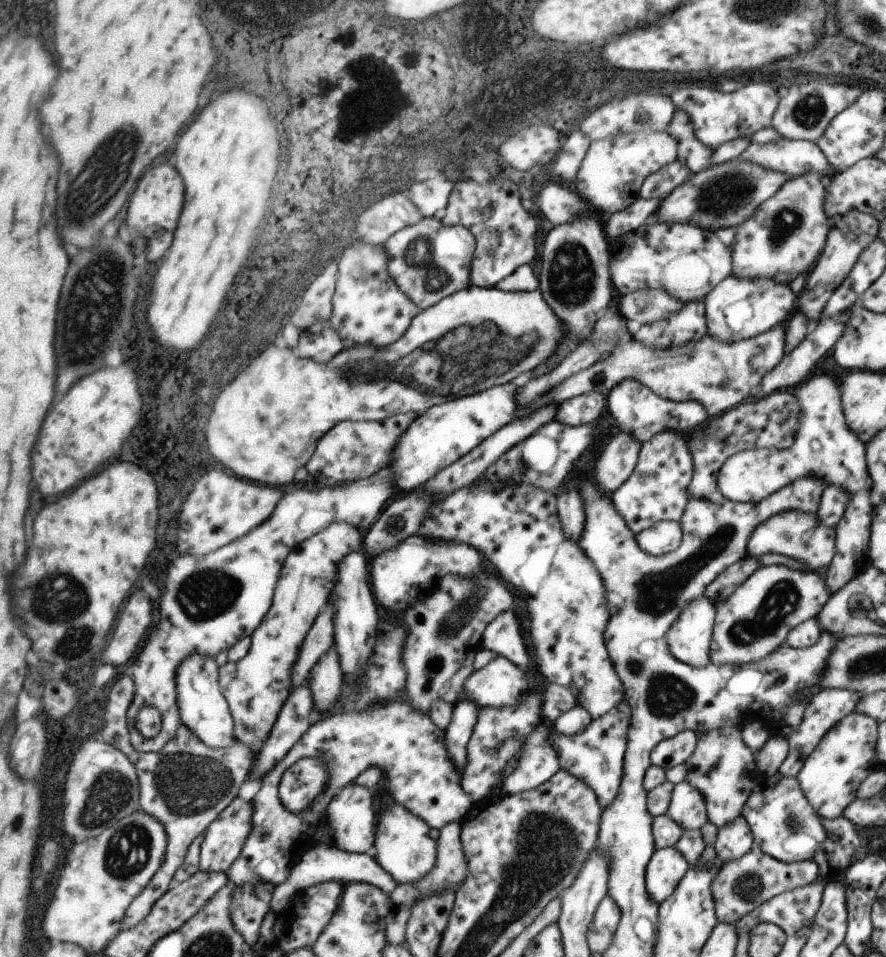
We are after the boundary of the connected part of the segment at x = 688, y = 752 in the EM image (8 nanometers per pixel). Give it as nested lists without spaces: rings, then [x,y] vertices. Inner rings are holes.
[[[679,732],[677,736],[663,740],[657,744],[651,752],[651,764],[671,770],[675,766],[683,766],[689,756],[693,756],[693,750],[697,746],[697,734],[695,732]]]

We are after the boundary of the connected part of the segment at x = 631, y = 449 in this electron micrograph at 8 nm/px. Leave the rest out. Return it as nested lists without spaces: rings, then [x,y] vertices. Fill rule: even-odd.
[[[617,432],[607,446],[599,450],[601,454],[595,468],[595,482],[605,492],[615,492],[635,470],[641,446],[643,444],[631,434]]]

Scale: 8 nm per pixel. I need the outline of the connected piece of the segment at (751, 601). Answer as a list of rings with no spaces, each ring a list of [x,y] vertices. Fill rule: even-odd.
[[[759,566],[745,584],[741,584],[727,600],[719,602],[715,608],[719,608],[719,620],[715,620],[715,644],[711,644],[711,664],[717,666],[743,666],[743,664],[755,664],[757,660],[763,660],[771,652],[775,652],[779,646],[785,644],[787,634],[797,628],[799,624],[813,620],[823,606],[829,602],[831,590],[827,588],[827,582],[817,572],[793,572],[785,566]]]

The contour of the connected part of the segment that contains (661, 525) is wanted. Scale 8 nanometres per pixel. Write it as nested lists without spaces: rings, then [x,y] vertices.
[[[657,522],[637,534],[637,544],[651,556],[667,556],[679,548],[683,540],[681,522]]]

